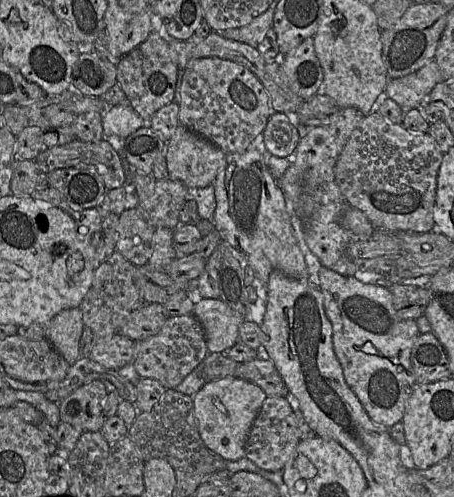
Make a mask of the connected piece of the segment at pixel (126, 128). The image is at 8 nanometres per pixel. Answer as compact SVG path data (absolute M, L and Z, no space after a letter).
M129 105L105 106L102 116L103 137L116 135L125 139L144 126L144 119Z

